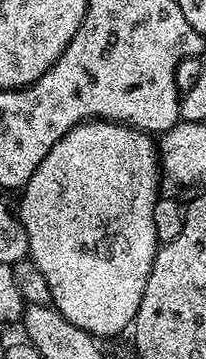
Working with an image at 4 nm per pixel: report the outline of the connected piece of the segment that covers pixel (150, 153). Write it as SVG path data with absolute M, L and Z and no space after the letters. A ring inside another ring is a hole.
M90 119L79 123L46 157L42 157L42 165L34 169L28 184L19 192L20 207L18 206L18 218L20 224L24 226L26 241L28 242L27 258L31 259L38 269L46 277L46 285L50 285L51 306L60 311L66 321L73 322L74 325L86 333L97 337L103 335L116 335L119 331L124 331L133 326L138 305L142 305L142 293L146 293L146 281L150 277L150 269L154 265L154 257L158 250L158 240L154 233L154 205L157 199L161 198L160 179L162 172L158 162L158 143L147 131L139 131L136 127L130 127L123 123L111 123L108 119Z

